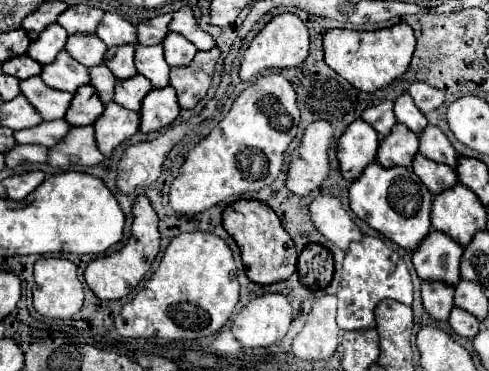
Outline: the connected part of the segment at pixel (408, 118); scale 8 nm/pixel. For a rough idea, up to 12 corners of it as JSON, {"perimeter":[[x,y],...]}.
{"perimeter":[[410,94],[394,102],[400,124],[420,134],[428,126],[426,116],[416,108]]}

